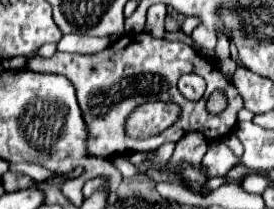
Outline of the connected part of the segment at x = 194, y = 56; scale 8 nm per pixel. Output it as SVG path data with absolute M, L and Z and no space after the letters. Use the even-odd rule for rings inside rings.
M127 33L119 37L109 49L95 53L95 55L75 55L75 53L55 53L49 59L35 57L27 63L31 71L39 73L63 73L77 89L79 107L83 111L85 123L89 127L89 151L97 157L101 155L113 155L113 153L127 153L131 151L149 151L157 149L165 141L177 143L185 133L197 131L201 133L209 143L223 139L229 135L237 125L237 113L243 109L243 97L239 95L237 87L223 75L219 61L209 59L201 53L197 53L191 45L179 43L179 41L165 41L165 39L153 39L149 33ZM185 73L203 73L203 79L207 81L207 91L201 97L201 101L187 101L179 89L177 79ZM215 89L225 89L229 107L221 115L209 115L205 111L205 101ZM147 101L173 101L183 107L181 119L171 125L169 129L161 131L157 137L147 139L133 139L125 133L125 121L129 113Z

